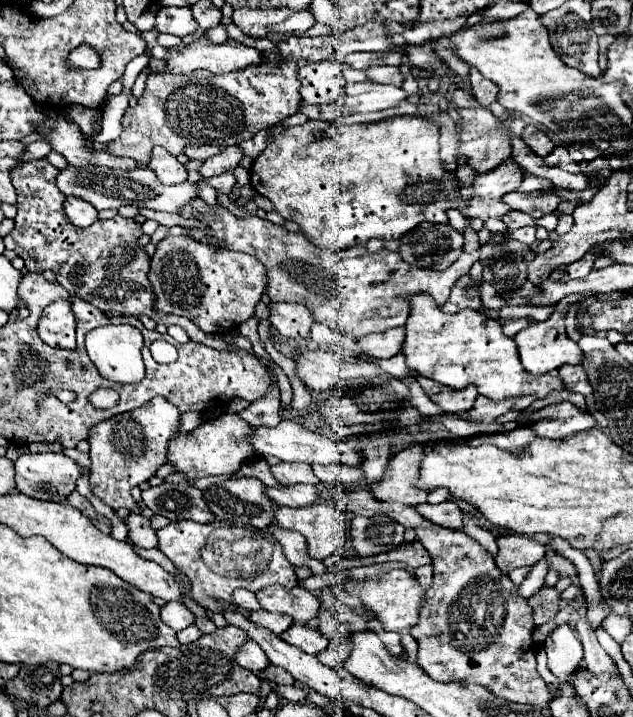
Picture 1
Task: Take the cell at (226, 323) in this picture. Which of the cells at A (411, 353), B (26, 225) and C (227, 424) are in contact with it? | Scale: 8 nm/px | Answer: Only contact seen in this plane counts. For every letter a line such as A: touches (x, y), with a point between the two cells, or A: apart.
A: apart
B: touches (175, 313)
C: apart

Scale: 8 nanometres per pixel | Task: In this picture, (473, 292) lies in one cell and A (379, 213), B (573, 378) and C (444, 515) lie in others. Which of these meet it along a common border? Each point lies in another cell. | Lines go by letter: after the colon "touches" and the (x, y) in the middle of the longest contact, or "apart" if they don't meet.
A: apart
B: apart
C: apart

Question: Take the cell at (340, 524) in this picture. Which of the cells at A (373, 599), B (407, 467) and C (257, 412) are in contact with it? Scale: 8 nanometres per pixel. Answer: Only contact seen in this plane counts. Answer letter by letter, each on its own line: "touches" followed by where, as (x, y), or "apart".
A: apart
B: apart
C: apart

